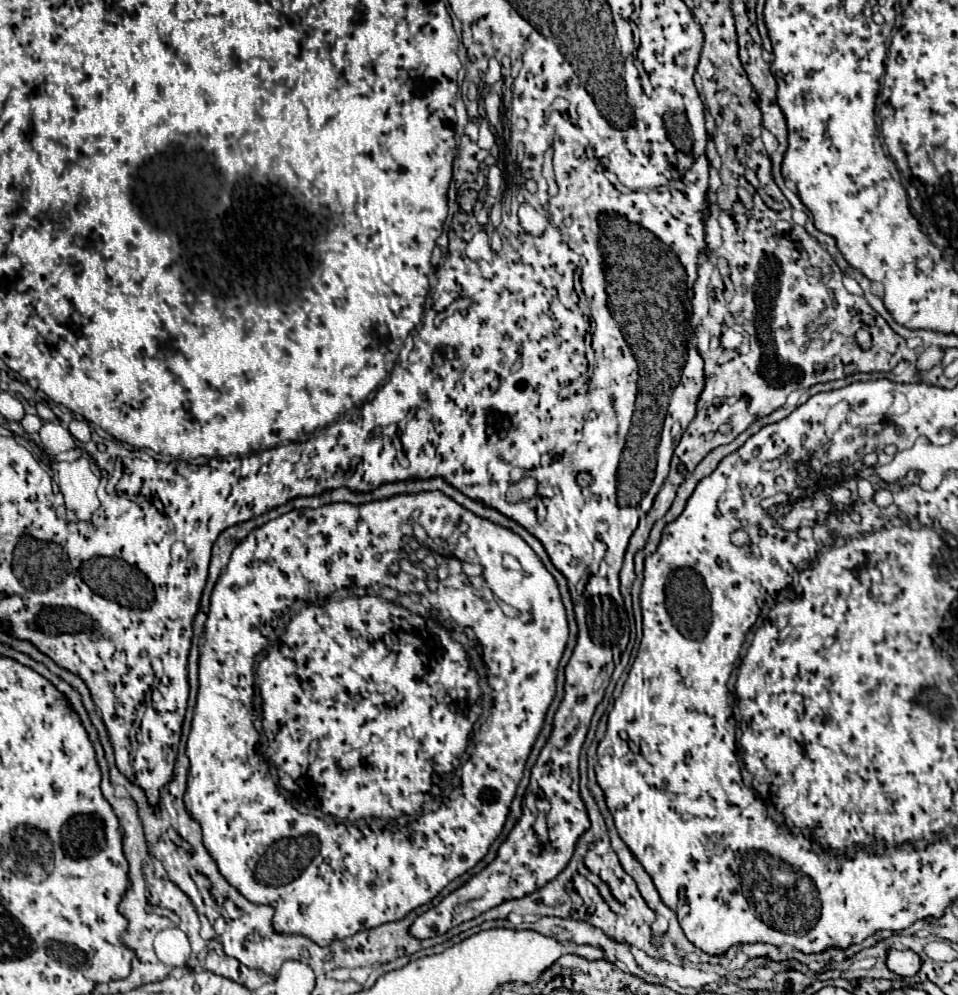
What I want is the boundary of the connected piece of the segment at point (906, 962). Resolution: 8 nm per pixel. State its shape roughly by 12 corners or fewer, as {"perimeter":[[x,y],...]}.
{"perimeter":[[890,949],[886,965],[900,977],[920,971],[922,959],[910,949]]}

